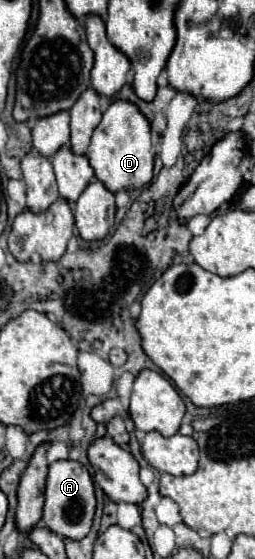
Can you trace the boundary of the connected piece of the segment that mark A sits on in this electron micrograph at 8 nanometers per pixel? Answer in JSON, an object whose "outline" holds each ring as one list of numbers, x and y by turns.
{"outline":[[59,460,49,466,45,482,45,506,43,506,43,524,61,538,83,540,93,524,95,516,95,492,89,470,73,460]]}

